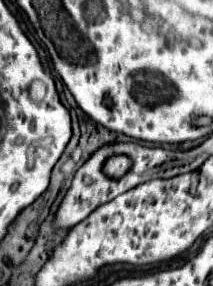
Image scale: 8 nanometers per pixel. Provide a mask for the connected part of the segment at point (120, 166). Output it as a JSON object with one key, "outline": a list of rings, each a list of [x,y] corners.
{"outline":[[[112,156],[106,164],[104,164],[104,172],[112,178],[120,178],[130,170],[130,158],[128,156]]]}

